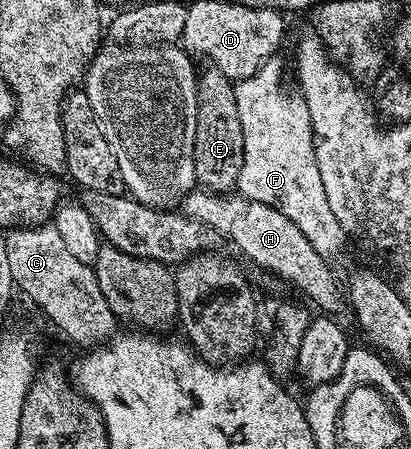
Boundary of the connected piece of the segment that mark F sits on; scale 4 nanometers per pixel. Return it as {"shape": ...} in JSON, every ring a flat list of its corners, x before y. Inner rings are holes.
{"shape":[[279,56,271,57,256,72,256,89,260,89,256,101,240,93,238,113,244,113,244,162,236,189,250,200,276,208,302,231,318,255,332,259,340,244,346,241,346,234,338,219,334,219,330,203,326,203,326,187,322,187,322,175,318,175,310,111,303,96,291,97,279,85,280,60],[284,117,288,117,292,125,280,125]]}

